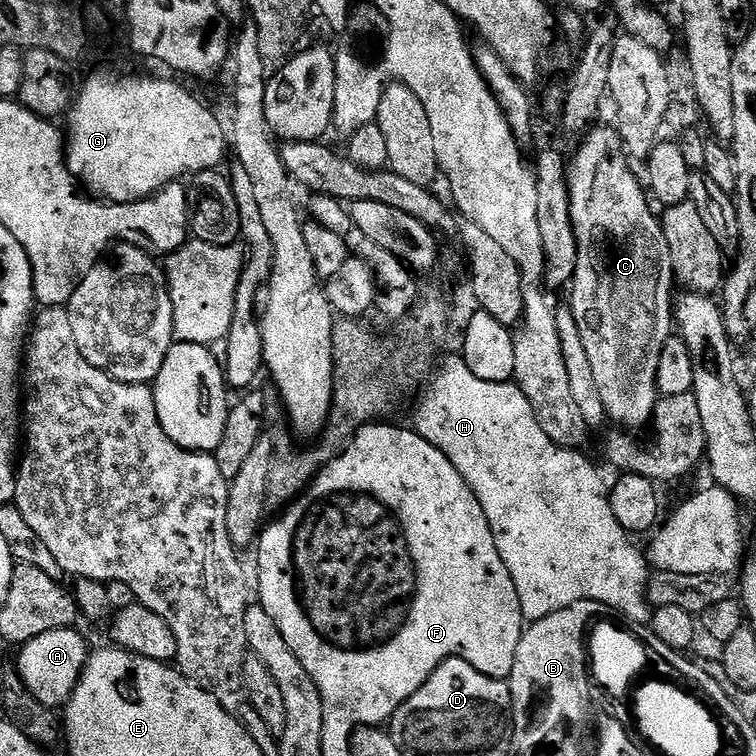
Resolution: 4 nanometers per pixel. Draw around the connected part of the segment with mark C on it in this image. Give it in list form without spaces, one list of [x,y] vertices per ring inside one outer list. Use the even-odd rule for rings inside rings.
[[[593,127],[579,141],[580,149],[568,160],[568,189],[570,190],[570,222],[574,228],[574,238],[578,248],[578,266],[576,273],[572,275],[570,291],[572,291],[572,301],[570,307],[573,312],[574,320],[578,324],[578,331],[582,336],[583,349],[586,350],[587,357],[590,358],[590,367],[594,373],[594,383],[598,386],[598,395],[602,398],[604,415],[613,425],[619,426],[624,430],[632,428],[648,428],[652,422],[652,415],[656,409],[658,393],[656,390],[656,379],[658,378],[658,362],[666,342],[674,335],[674,277],[672,274],[672,259],[670,258],[670,246],[664,237],[664,229],[661,221],[652,213],[653,205],[650,203],[650,196],[642,187],[642,180],[635,176],[628,169],[630,165],[629,157],[624,151],[624,144],[620,140],[620,133],[615,127],[608,128]]]

